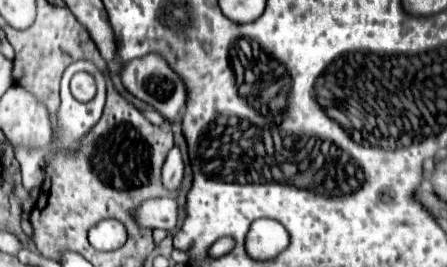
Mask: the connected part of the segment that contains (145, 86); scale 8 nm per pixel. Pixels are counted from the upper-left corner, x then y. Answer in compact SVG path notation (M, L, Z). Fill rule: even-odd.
M150 53L150 55L144 55L140 59L134 59L130 61L124 71L122 71L122 85L138 99L150 103L166 121L172 121L180 115L182 107L186 105L186 97L188 97L188 89L182 81L182 77L168 65L168 61L158 55L158 53Z

